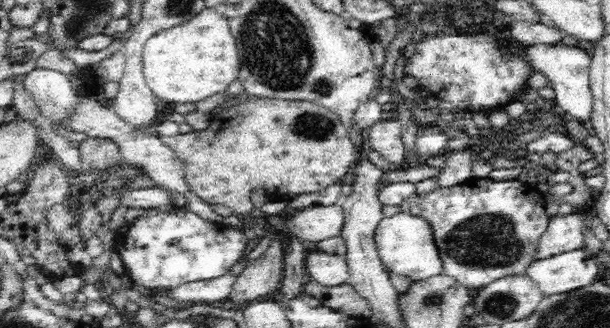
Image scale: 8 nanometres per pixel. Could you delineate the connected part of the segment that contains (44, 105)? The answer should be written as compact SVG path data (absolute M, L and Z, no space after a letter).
M36 67L24 77L25 89L39 106L41 114L55 123L58 129L66 129L57 123L66 117L81 95L73 89L69 75Z

